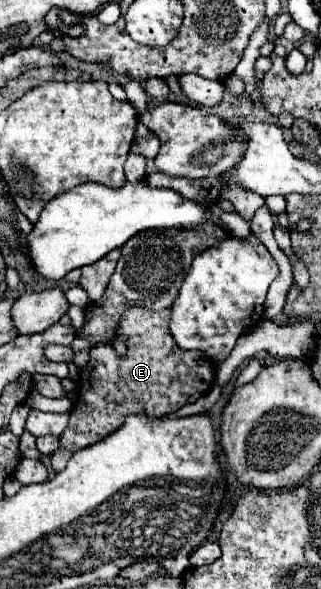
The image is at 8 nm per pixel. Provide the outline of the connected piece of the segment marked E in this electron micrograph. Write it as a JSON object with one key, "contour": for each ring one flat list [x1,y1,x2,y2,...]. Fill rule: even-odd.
{"contour":[[128,307,128,311,120,315,114,337,126,343,126,357,118,357,110,341,98,343,90,349,90,361,80,369,76,381,78,393,70,411,68,427,60,435,60,443,64,445,50,455,54,471,60,473,78,449,90,447,118,431,128,415,140,413,148,419,158,419,188,403,196,403,212,389,216,377,214,361,202,355,202,351,184,351,176,347,168,323,170,307,164,311]]}

